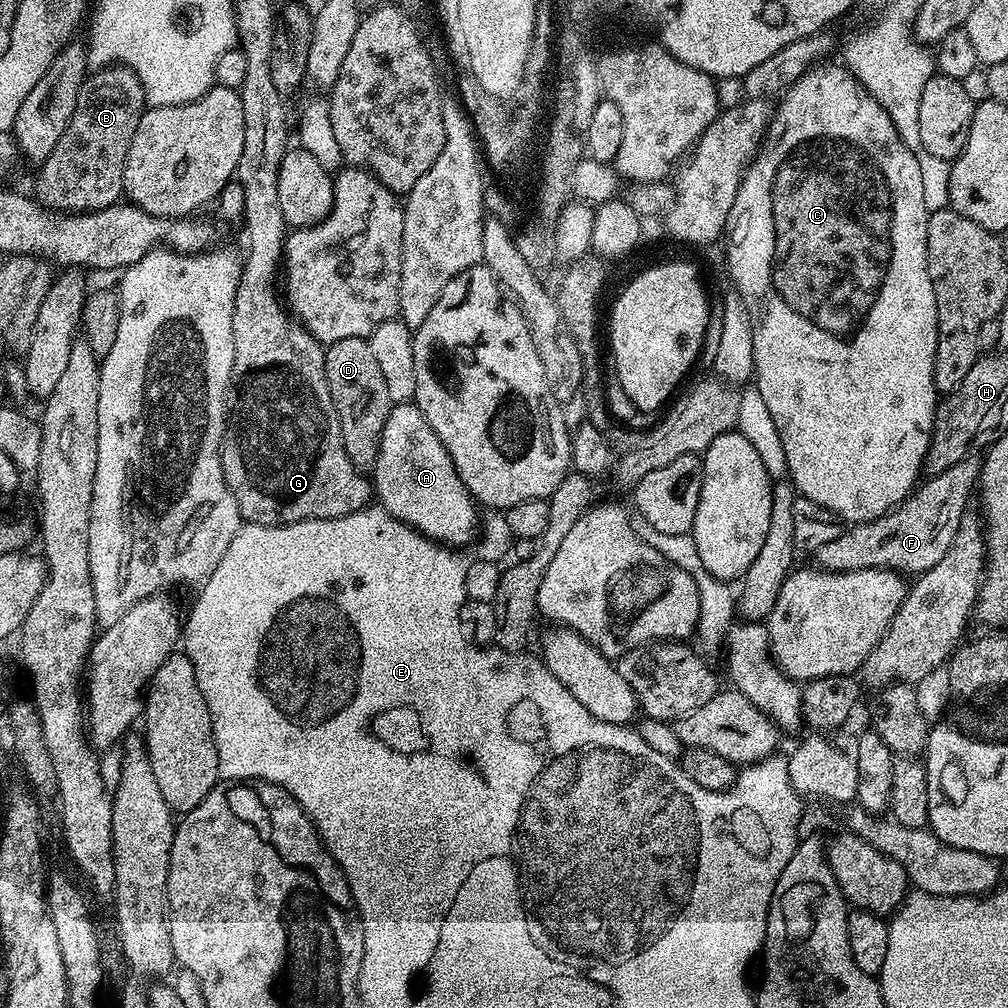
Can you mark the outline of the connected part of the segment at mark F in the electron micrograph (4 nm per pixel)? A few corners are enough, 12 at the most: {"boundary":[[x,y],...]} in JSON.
{"boundary":[[981,457],[928,476],[897,508],[814,554],[825,572],[938,566]]}

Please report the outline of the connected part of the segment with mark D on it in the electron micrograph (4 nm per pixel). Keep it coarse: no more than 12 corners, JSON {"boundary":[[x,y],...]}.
{"boundary":[[362,336],[327,345],[342,446],[375,469],[394,401]]}

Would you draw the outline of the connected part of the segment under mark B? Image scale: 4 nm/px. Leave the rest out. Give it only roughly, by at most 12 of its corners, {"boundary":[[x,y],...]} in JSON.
{"boundary":[[132,69],[84,81],[35,199],[63,214],[124,196],[144,111]]}

